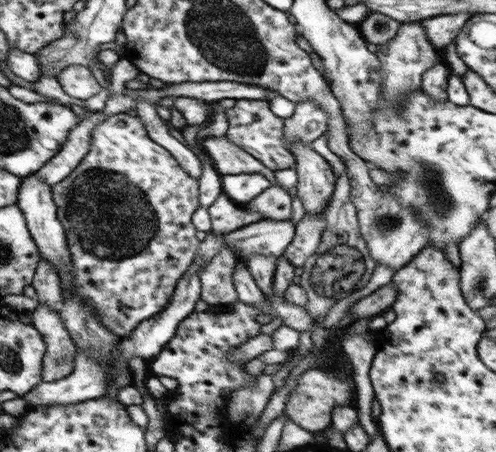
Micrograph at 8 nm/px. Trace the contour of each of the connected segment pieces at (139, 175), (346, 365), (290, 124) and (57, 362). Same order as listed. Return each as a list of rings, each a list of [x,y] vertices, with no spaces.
[[[120,113],[109,116],[94,127],[88,154],[82,158],[78,166],[64,180],[53,186],[52,192],[57,206],[58,220],[62,223],[66,233],[67,245],[73,262],[71,264],[73,266],[73,279],[78,286],[63,290],[63,296],[69,297],[72,295],[75,297],[78,295],[82,297],[87,302],[87,307],[90,307],[101,318],[103,325],[106,325],[108,330],[114,331],[114,334],[120,338],[126,338],[131,335],[135,326],[138,326],[140,322],[153,317],[154,314],[158,314],[166,308],[166,305],[169,305],[178,281],[195,261],[195,254],[201,242],[196,237],[197,230],[191,221],[191,216],[199,207],[198,179],[192,178],[185,170],[182,170],[171,152],[148,137],[144,123],[138,115],[132,116],[127,113]]]
[[[350,358],[344,360],[342,366],[330,366],[330,368],[309,369],[298,376],[294,388],[290,390],[290,396],[286,402],[284,413],[290,417],[290,421],[308,432],[324,431],[332,421],[332,410],[336,406],[356,407],[356,381],[354,381],[354,367]]]
[[[313,100],[298,102],[295,111],[284,119],[284,147],[290,143],[306,143],[311,145],[327,129],[327,114]]]
[[[41,304],[31,313],[31,322],[42,334],[46,355],[42,360],[42,382],[53,384],[74,369],[77,347],[64,326],[59,311]]]

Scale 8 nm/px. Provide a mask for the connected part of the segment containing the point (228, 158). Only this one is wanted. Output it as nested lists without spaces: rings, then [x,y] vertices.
[[[205,138],[202,150],[210,160],[213,167],[221,174],[263,174],[271,185],[277,185],[274,171],[266,168],[253,154],[246,152],[228,138]]]

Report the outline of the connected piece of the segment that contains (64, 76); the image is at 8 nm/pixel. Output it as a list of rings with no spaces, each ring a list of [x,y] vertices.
[[[82,65],[67,66],[57,76],[64,92],[71,97],[78,97],[83,101],[102,90],[88,67]]]

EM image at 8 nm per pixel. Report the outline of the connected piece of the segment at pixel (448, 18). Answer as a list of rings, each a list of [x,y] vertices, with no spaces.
[[[470,12],[440,15],[424,19],[422,24],[427,30],[430,42],[438,50],[440,47],[447,46],[452,39],[458,36],[461,27],[472,15]]]

